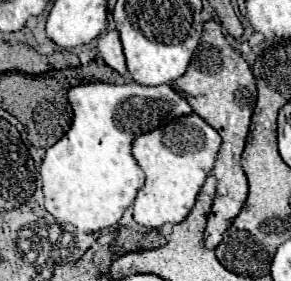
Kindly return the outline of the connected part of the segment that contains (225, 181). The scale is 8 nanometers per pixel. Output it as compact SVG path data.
M208 20L204 24L200 44L188 64L186 74L174 80L172 88L184 94L192 110L222 136L222 146L218 150L216 164L214 164L214 176L218 180L218 188L216 188L212 212L208 216L206 230L204 230L206 248L216 248L222 240L222 234L230 228L232 220L238 216L248 196L248 184L246 184L246 174L240 166L240 154L246 144L250 116L256 104L256 80L246 60L240 58L236 50L228 44L226 36L222 34L220 24L214 20Z

